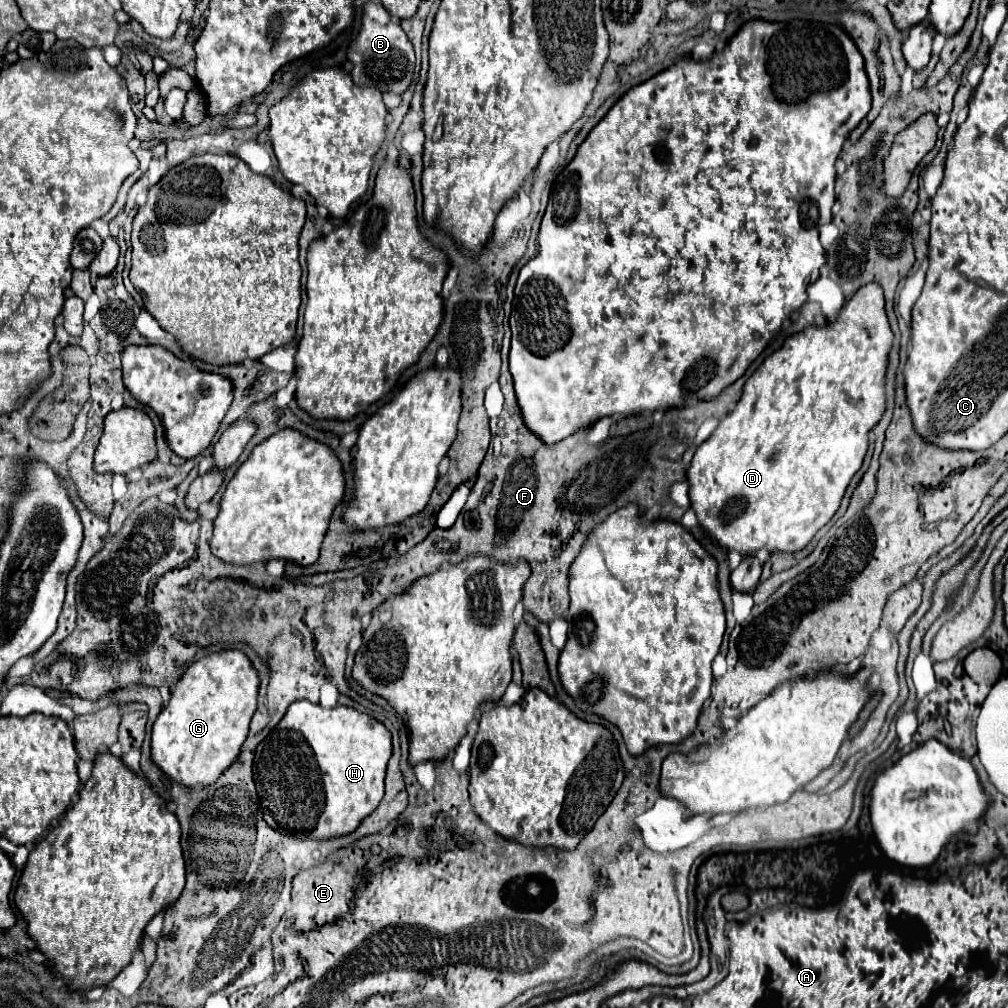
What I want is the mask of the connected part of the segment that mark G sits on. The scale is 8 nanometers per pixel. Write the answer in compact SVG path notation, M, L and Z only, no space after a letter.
M223 649L217 653L209 653L207 657L195 661L183 677L175 683L171 691L169 705L159 713L153 723L151 735L151 757L155 765L159 765L173 781L195 787L195 785L211 785L219 779L219 775L233 763L239 755L239 749L249 733L251 717L257 711L257 695L259 695L259 673L253 667L251 659L239 649Z

